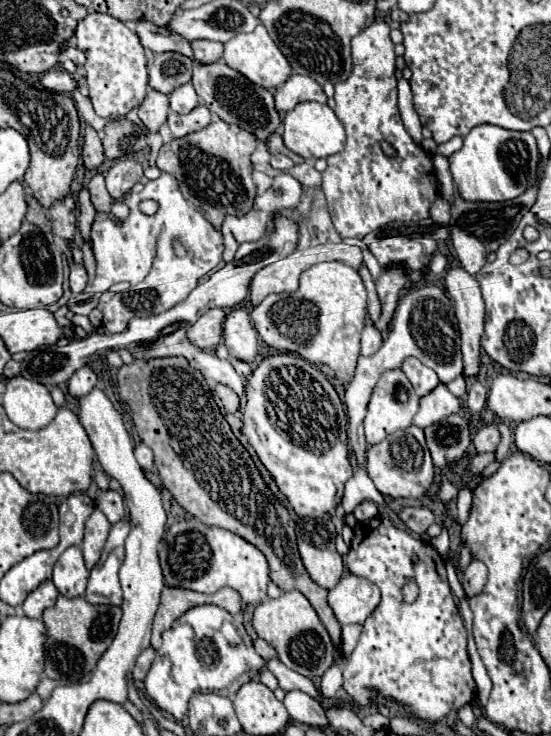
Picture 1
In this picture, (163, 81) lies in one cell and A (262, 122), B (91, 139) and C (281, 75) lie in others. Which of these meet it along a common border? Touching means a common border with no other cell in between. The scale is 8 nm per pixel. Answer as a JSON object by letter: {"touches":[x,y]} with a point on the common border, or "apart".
{"A":{"touches":[192,72]},"B":"apart","C":"apart"}

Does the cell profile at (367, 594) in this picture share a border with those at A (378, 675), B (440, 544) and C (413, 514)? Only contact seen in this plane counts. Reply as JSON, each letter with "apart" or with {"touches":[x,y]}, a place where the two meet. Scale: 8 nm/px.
{"A":{"touches":[372,583]},"B":"apart","C":"apart"}

